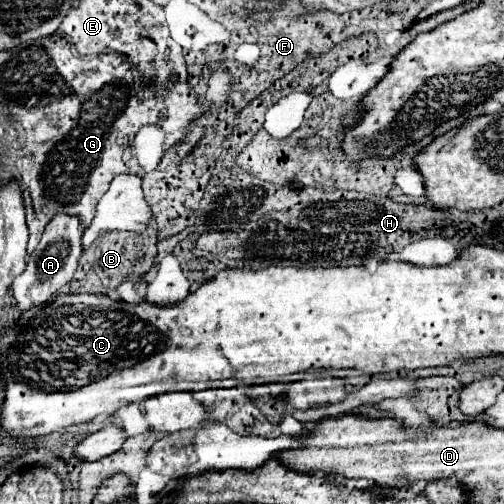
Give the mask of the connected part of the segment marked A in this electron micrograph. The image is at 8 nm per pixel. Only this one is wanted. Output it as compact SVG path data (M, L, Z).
M55 215L51 223L45 227L43 239L37 245L37 249L29 255L27 267L21 277L13 281L13 295L17 299L19 313L29 311L31 307L43 307L49 305L55 297L55 293L67 285L73 279L73 273L77 269L77 261L81 257L81 225L77 217L71 215Z

